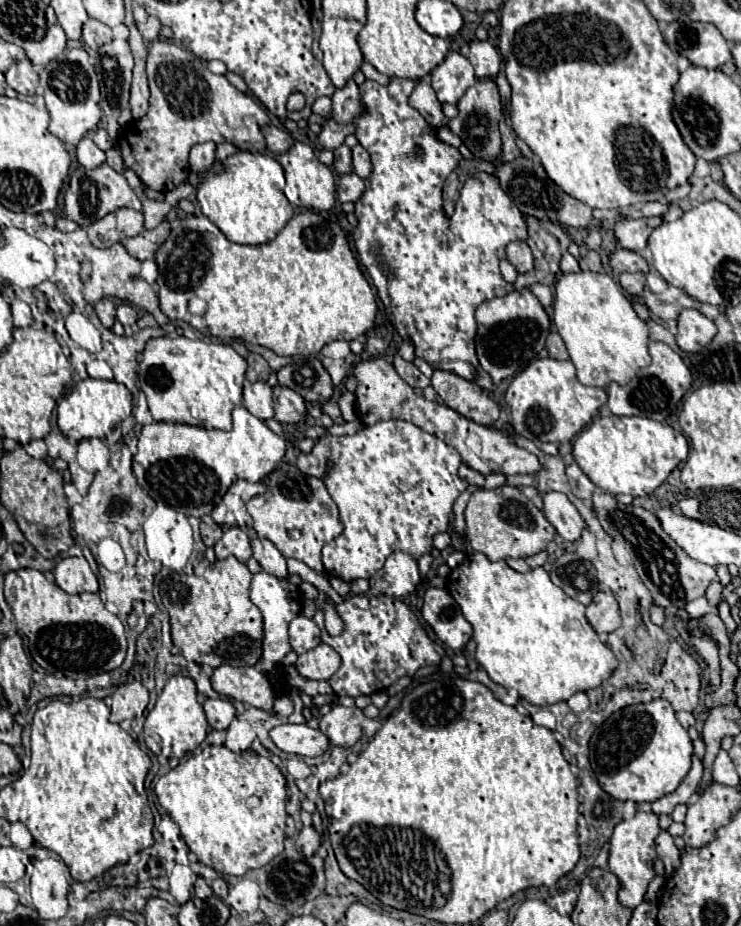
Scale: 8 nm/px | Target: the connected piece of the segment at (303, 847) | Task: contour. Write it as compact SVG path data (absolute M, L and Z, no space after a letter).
M302 826L296 836L296 848L304 856L312 856L320 846L320 834L314 830L314 826Z

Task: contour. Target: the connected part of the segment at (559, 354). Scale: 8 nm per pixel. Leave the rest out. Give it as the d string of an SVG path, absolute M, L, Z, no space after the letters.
M558 334L548 336L548 340L546 340L546 350L548 350L548 354L550 354L552 358L568 360L568 350L566 350L566 346L564 346L564 342L562 342L562 338L560 338Z

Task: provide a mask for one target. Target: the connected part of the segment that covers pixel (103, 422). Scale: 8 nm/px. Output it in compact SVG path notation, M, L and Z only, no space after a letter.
M86 378L80 380L72 392L68 392L62 402L56 407L58 428L64 432L64 436L72 440L82 438L106 438L108 432L112 432L124 418L132 414L132 394L130 390L116 382L116 380L96 380Z

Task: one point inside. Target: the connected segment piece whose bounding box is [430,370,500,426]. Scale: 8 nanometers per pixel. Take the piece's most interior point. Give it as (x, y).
(451, 390)

